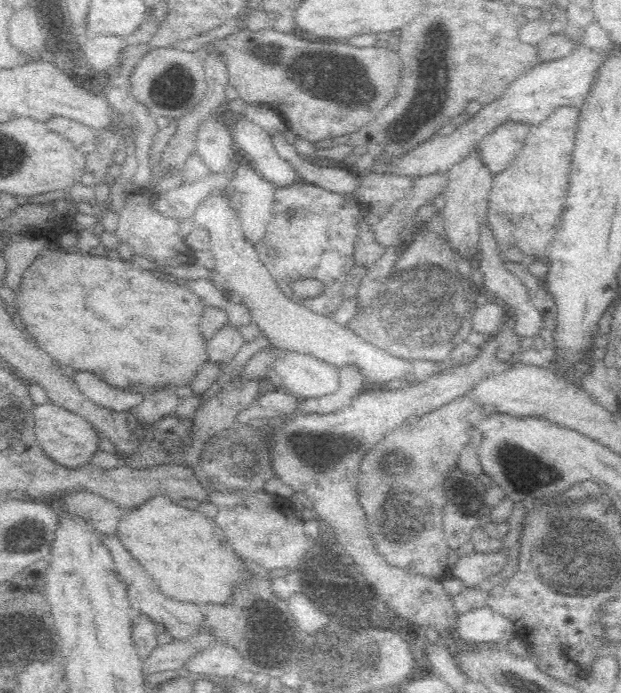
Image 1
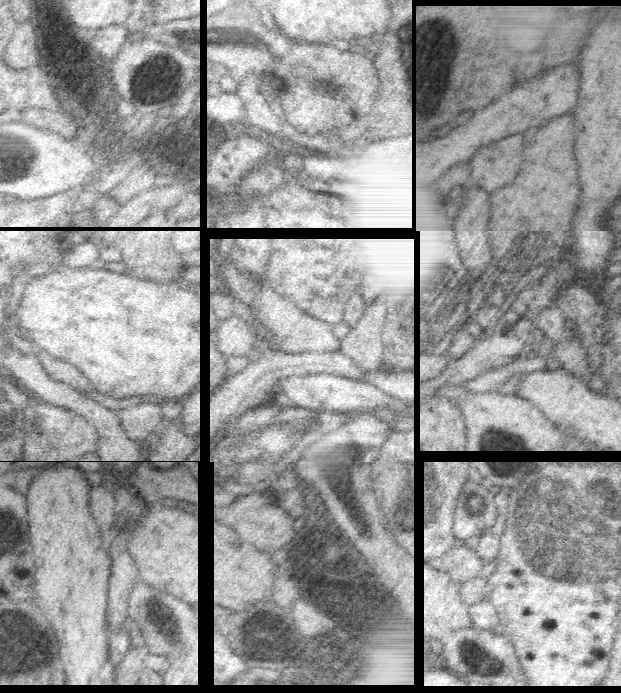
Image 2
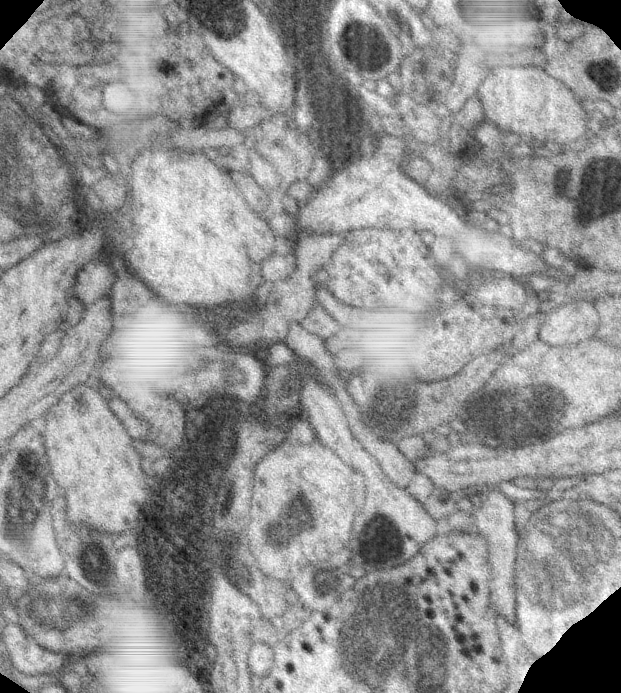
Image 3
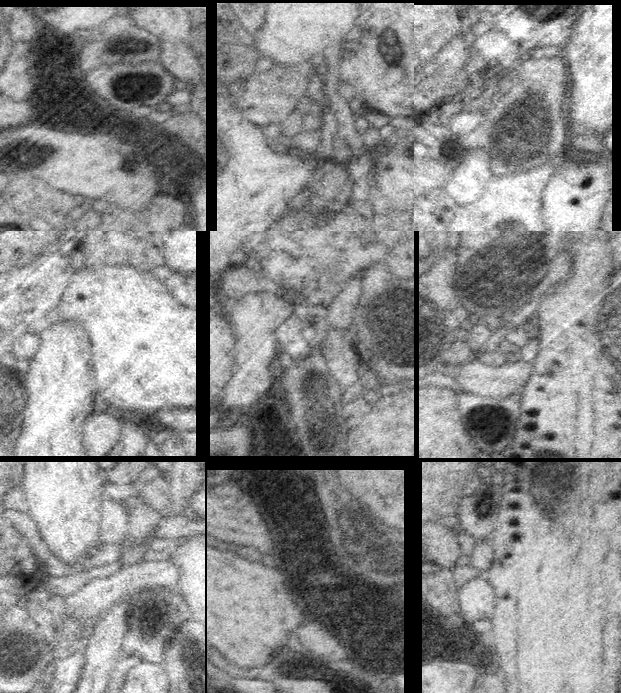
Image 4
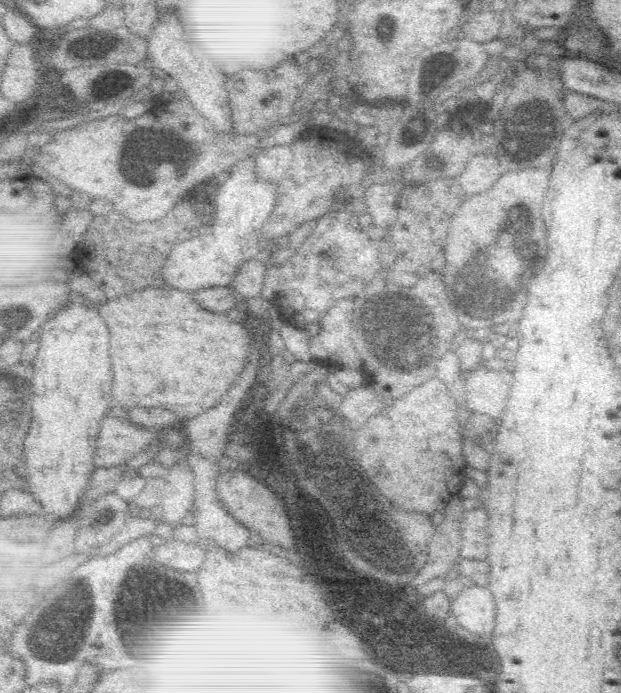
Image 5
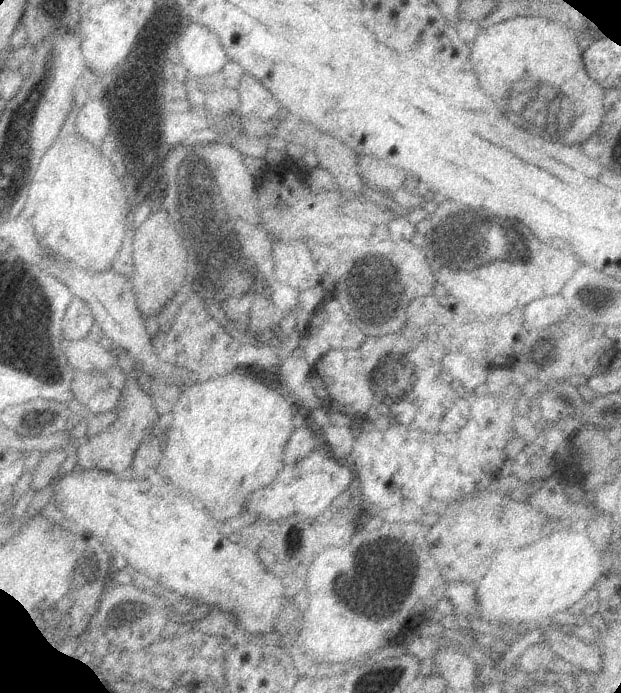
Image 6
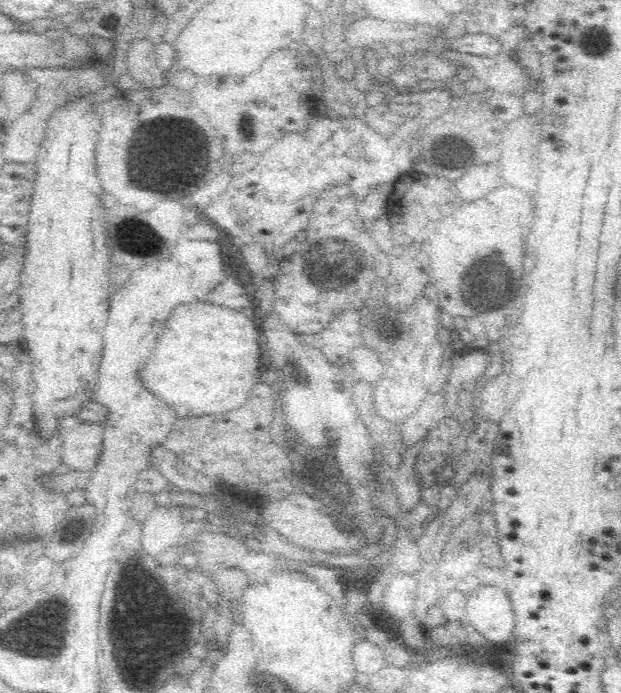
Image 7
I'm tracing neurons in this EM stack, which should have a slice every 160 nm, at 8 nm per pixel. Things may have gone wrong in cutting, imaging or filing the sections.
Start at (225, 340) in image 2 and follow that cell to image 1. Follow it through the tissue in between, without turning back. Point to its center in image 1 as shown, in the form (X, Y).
(227, 340)

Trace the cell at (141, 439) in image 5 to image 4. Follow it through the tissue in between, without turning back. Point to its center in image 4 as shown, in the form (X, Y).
(100, 432)

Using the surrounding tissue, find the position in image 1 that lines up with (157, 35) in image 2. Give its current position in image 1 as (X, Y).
(163, 44)

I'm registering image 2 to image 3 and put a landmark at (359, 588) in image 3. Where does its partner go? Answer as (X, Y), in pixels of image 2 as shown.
(506, 493)

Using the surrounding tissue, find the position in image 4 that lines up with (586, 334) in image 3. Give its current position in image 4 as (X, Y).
(495, 167)

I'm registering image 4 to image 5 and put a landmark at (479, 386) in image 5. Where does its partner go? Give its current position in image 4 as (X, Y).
(485, 377)

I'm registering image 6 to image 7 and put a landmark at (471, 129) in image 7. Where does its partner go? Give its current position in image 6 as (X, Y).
(581, 347)

